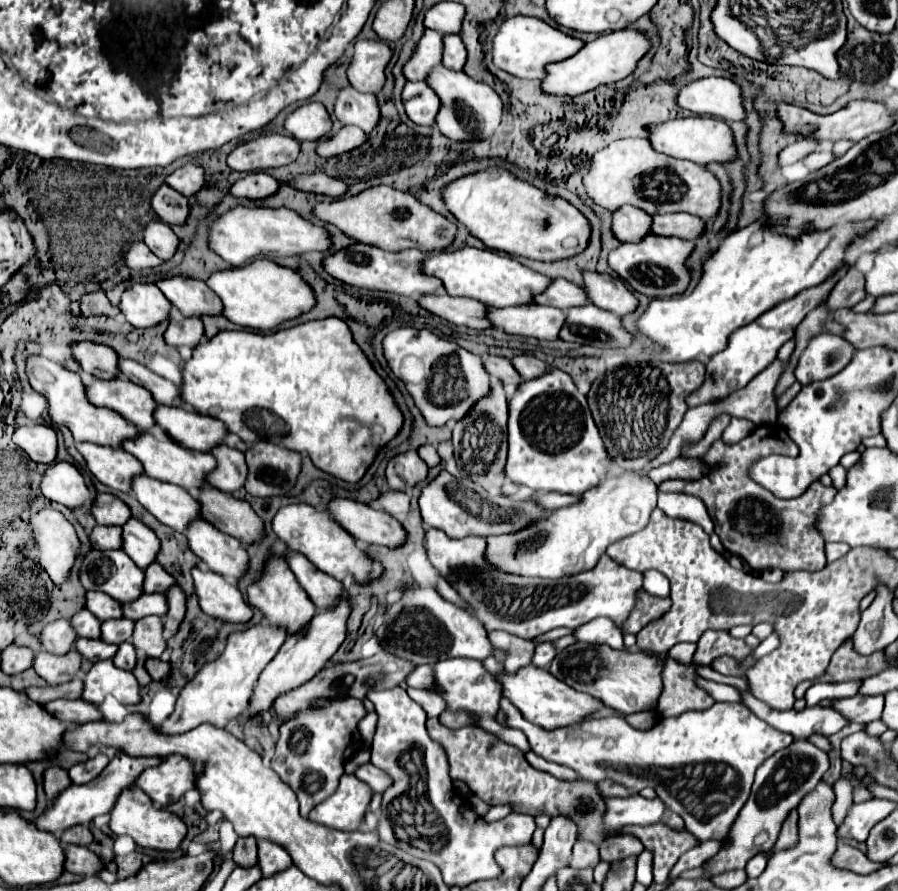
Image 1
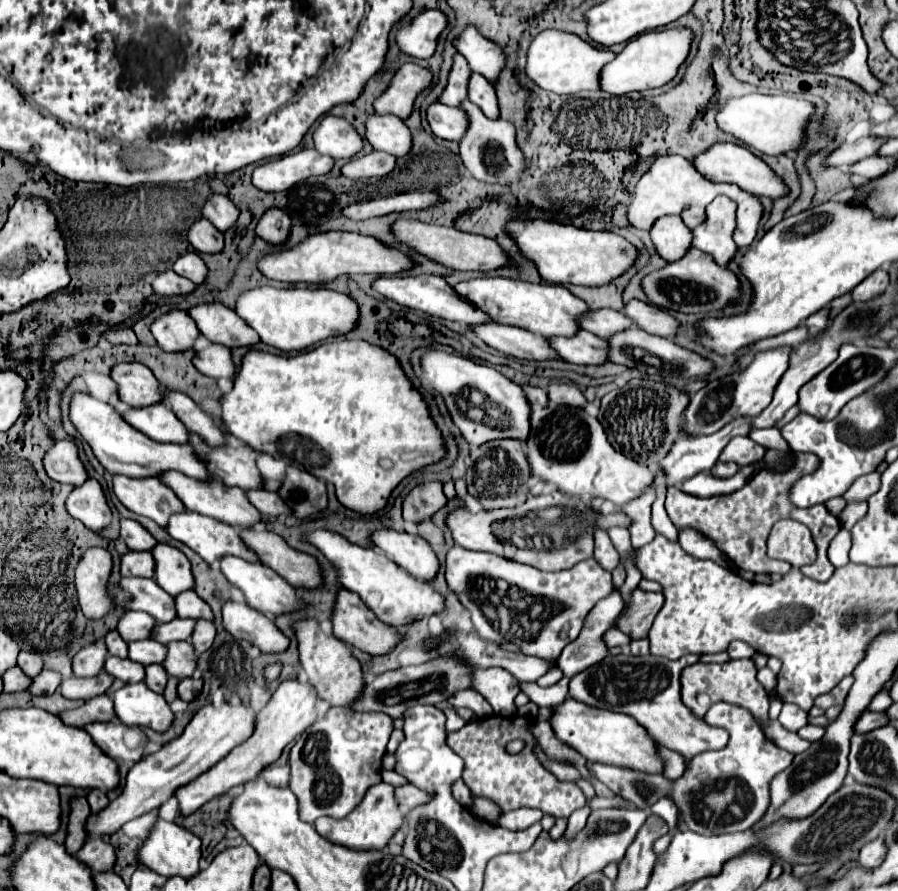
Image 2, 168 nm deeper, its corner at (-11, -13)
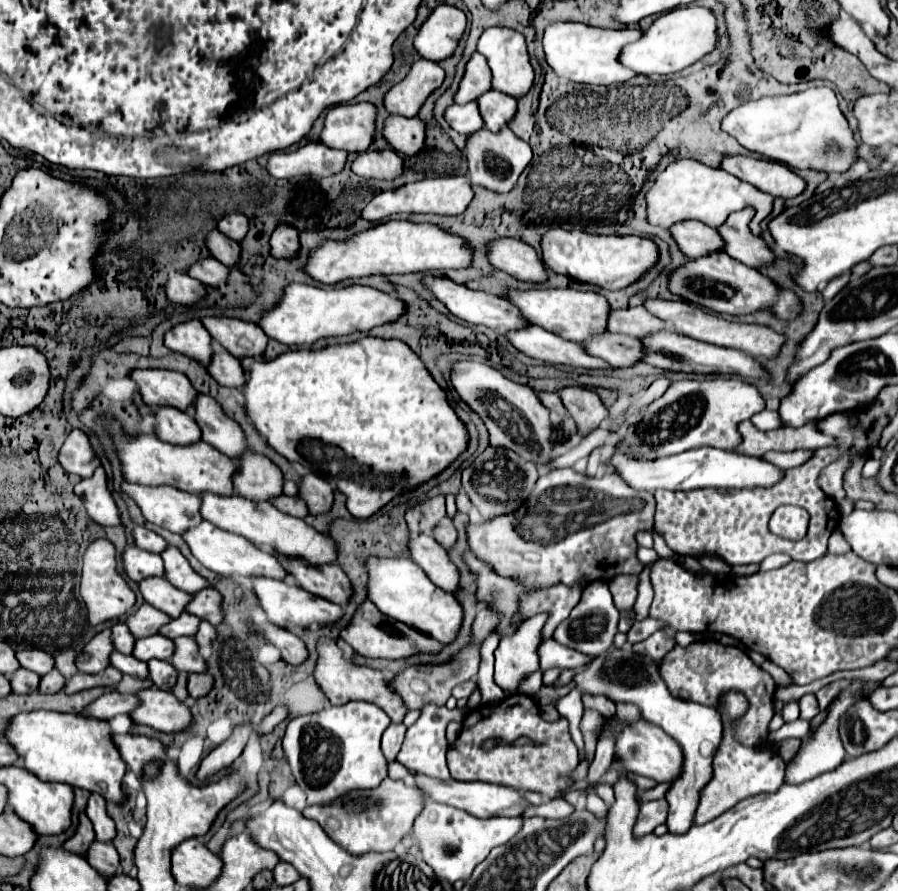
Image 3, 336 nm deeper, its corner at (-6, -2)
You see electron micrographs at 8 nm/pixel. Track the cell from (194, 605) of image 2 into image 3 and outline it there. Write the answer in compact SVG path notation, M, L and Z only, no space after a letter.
M206 589L206 591L198 591L198 595L194 595L194 599L188 603L186 607L188 613L208 621L210 625L218 627L224 619L224 611L222 611L222 595L216 589Z

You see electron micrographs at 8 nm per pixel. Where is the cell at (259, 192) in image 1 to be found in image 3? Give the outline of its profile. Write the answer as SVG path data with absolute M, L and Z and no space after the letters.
M280 225L270 237L272 245L272 257L276 259L294 259L300 251L300 241L298 241L298 231L290 225Z

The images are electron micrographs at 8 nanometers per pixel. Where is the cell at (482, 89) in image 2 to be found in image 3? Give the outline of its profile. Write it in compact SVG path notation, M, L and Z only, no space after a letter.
M488 91L478 99L478 107L488 131L500 131L516 115L516 101L498 91Z

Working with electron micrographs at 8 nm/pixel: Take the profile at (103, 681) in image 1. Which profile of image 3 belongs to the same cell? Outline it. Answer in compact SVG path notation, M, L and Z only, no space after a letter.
M146 689L138 693L140 707L130 713L134 723L148 725L164 733L180 733L192 725L192 711L178 701L174 693L160 689Z

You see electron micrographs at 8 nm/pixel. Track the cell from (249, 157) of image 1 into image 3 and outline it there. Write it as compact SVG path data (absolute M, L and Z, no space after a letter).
M306 143L296 151L278 151L268 159L268 173L278 179L292 179L300 175L330 177L344 169L346 151L330 149L324 143Z

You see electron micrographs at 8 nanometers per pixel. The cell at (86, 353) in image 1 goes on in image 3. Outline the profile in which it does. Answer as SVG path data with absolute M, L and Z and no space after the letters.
M144 369L134 371L130 377L138 383L140 395L150 407L176 407L188 411L198 397L198 391L194 391L186 375L178 371Z

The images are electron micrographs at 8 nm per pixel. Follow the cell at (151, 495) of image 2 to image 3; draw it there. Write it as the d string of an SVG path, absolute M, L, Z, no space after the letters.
M124 483L124 491L138 503L142 515L162 529L184 535L188 529L202 523L202 499L198 495L174 487L146 487L132 483Z

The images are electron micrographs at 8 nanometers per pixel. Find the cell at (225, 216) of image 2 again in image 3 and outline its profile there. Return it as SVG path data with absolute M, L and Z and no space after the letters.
M226 215L220 223L218 223L218 231L222 231L228 239L234 239L236 243L240 243L246 233L248 233L248 219L244 215Z

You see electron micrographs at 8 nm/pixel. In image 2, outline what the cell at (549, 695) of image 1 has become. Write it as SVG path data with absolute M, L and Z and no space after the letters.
M567 696L561 704L551 708L549 720L557 740L577 750L589 762L615 764L615 766L633 766L635 770L663 770L659 756L655 754L655 742L645 734L643 726L627 714L617 714L611 710L601 710L589 704L583 704Z

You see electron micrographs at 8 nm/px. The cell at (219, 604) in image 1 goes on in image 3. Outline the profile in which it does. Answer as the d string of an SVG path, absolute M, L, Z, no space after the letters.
M268 625L260 633L266 637L266 641L270 641L272 645L276 645L282 651L282 657L286 663L302 665L308 659L308 649L306 649L304 641L298 635L294 635L292 631Z

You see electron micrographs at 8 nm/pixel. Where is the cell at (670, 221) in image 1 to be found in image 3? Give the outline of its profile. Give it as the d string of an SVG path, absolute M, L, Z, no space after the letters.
M750 209L738 211L730 215L730 219L726 219L726 223L718 229L726 239L726 253L754 269L774 265L776 255L772 253L772 249L766 245L764 239L756 237L748 227L752 217L754 211Z

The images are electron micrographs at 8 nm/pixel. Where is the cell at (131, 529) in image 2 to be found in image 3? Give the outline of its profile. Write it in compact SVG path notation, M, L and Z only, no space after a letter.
M136 525L136 529L134 529L134 539L140 549L150 551L150 553L158 553L158 555L162 551L166 551L166 547L168 547L168 543L160 535L156 535L154 531L148 531L146 527L140 527L140 525Z

